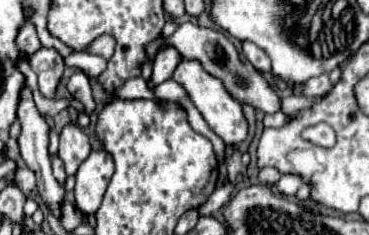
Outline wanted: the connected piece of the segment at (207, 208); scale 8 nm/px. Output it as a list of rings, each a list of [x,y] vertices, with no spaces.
[[[227,183],[222,187],[216,187],[207,201],[197,209],[199,216],[212,216],[220,210],[231,199],[233,190],[234,185],[231,183]]]

